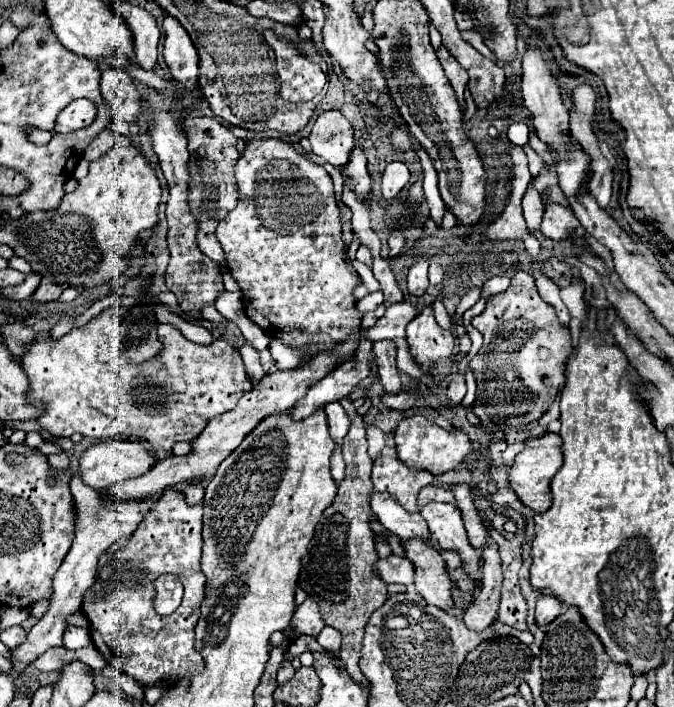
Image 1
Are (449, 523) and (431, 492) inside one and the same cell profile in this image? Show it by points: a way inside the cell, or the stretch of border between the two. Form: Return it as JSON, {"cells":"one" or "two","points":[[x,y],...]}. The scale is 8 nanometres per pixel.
{"cells":"two","points":[[420,509],[424,505],[426,505],[426,503],[431,502],[444,502],[457,505]]}

